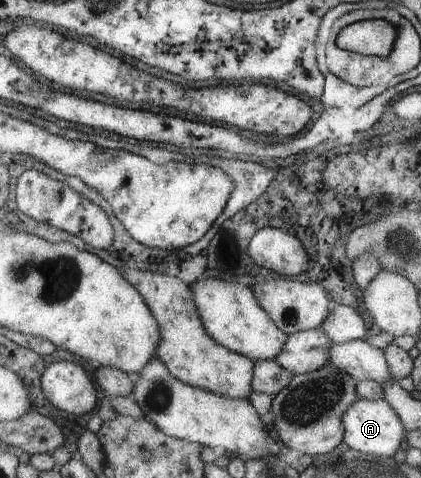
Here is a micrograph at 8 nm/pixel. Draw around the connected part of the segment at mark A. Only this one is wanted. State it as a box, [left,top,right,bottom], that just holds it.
[342,399,405,459]

